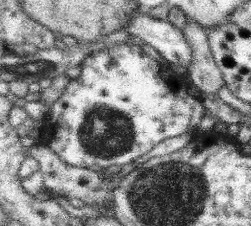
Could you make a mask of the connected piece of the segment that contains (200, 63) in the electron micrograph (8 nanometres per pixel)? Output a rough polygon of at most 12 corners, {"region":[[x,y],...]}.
{"region":[[188,19],[189,79],[202,94],[226,86],[206,27]]}

